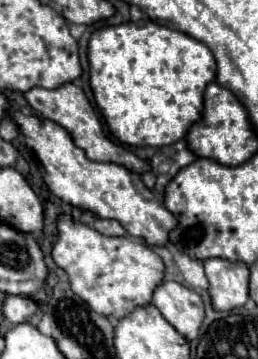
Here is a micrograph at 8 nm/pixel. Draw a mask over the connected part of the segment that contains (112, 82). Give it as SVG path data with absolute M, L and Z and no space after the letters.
M148 18L138 24L126 22L96 30L88 42L88 62L96 106L112 136L128 146L168 146L182 140L188 128L200 120L204 88L216 76L216 62L206 44Z

